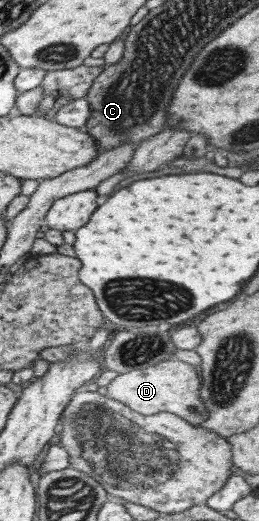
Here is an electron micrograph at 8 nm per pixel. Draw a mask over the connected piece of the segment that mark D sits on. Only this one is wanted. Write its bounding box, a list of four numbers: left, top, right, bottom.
[106,358,207,426]

